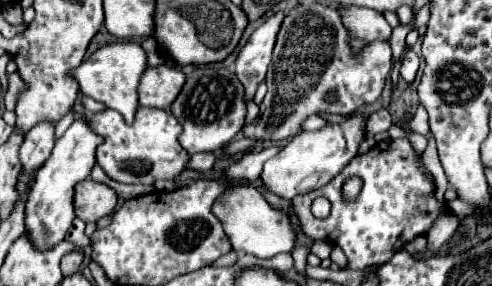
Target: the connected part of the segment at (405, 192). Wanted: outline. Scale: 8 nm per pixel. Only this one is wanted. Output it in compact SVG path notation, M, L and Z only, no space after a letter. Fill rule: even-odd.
M388 139L374 145L368 153L358 155L342 175L336 175L326 187L298 195L292 199L292 213L306 237L328 241L344 249L348 257L346 269L366 269L368 265L382 265L392 259L404 243L418 235L426 235L432 221L440 215L442 203L434 195L434 185L426 181L420 171L420 159L412 151L408 139ZM348 177L360 177L362 189L354 201L346 201L342 185ZM316 197L326 197L332 205L326 219L316 219L310 211Z

